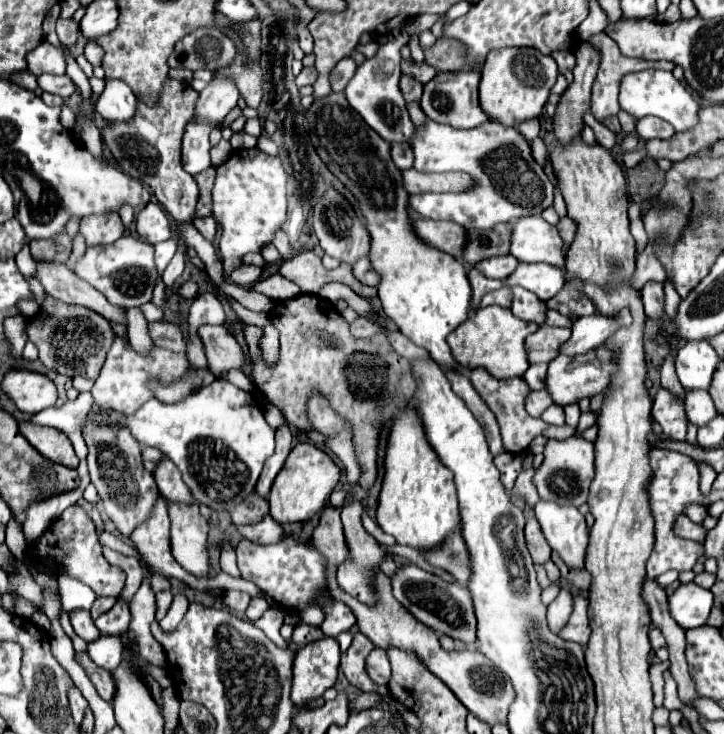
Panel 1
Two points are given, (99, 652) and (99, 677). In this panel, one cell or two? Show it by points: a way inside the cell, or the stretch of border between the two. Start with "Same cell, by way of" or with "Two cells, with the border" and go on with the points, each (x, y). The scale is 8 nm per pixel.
Two cells, with the border (87, 653), (87, 655), (92, 659), (92, 662), (94, 662), (94, 664), (97, 664), (100, 668), (106, 669), (107, 671), (113, 673)

